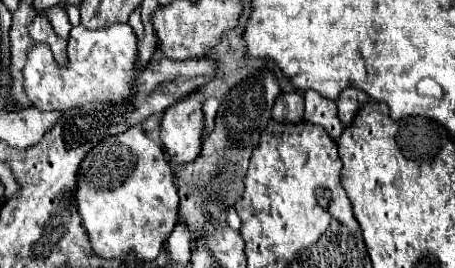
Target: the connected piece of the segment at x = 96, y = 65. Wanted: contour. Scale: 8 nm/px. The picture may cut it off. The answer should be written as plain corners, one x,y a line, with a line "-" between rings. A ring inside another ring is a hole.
77,25
69,35
69,65
59,67
47,45
35,43
29,49
27,65
25,65
25,91
35,107
41,111
63,109
69,111
73,107
81,107
93,101
119,103
133,95
131,83
135,79
135,53
137,53
137,37
129,25
109,25
103,29
85,29

